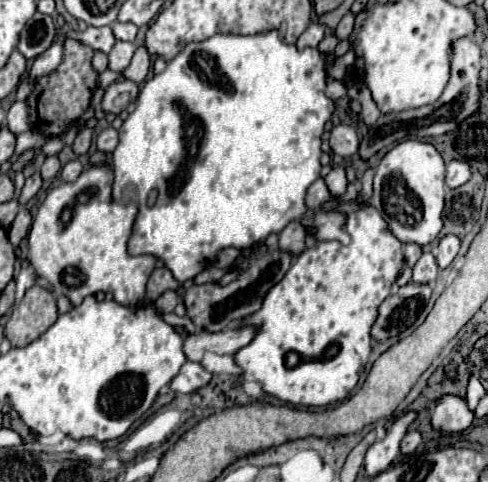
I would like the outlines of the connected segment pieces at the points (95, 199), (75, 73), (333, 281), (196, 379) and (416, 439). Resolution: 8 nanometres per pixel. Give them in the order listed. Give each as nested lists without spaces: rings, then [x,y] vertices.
[[[111,164],[91,166],[75,182],[63,182],[53,188],[33,218],[29,232],[31,266],[53,284],[57,294],[67,296],[73,306],[97,292],[111,292],[119,304],[137,306],[145,298],[145,284],[157,262],[157,258],[131,256],[127,252],[139,208],[137,204],[111,202],[111,184]]]
[[[77,40],[65,42],[65,58],[59,64],[59,68],[43,76],[43,80],[37,80],[33,92],[27,98],[33,130],[39,130],[47,138],[53,138],[53,136],[63,136],[69,126],[75,126],[79,122],[79,118],[89,108],[93,92],[99,86],[99,80],[97,80],[99,72],[95,72],[91,66],[93,54],[95,54],[93,48],[87,48]]]
[[[367,206],[359,212],[353,212],[349,214],[347,218],[347,224],[345,224],[349,236],[351,236],[351,244],[343,246],[339,242],[317,242],[313,248],[305,250],[295,262],[293,266],[289,268],[289,272],[285,274],[285,278],[273,286],[269,290],[269,294],[265,296],[265,302],[263,302],[263,308],[259,312],[255,312],[247,324],[257,324],[257,334],[255,338],[251,340],[251,344],[247,344],[245,348],[241,348],[237,354],[235,354],[235,360],[237,364],[243,368],[243,380],[255,380],[255,382],[261,382],[263,384],[263,390],[283,402],[289,402],[289,404],[295,404],[295,406],[329,406],[329,404],[335,404],[335,402],[341,402],[343,398],[347,398],[347,394],[357,386],[357,380],[359,380],[359,374],[363,370],[363,366],[367,364],[367,358],[371,354],[371,324],[377,316],[377,306],[389,296],[389,288],[391,284],[397,280],[397,274],[399,274],[399,268],[403,264],[403,254],[401,254],[401,242],[389,232],[387,228],[387,222],[379,216],[379,212],[373,208],[373,206]]]
[[[185,362],[181,372],[173,378],[171,390],[177,394],[193,394],[211,382],[211,374],[197,362]]]
[[[409,430],[409,432],[405,434],[403,442],[401,442],[401,452],[403,452],[403,454],[411,454],[411,452],[415,452],[415,448],[417,448],[419,444],[421,444],[421,436],[419,436],[419,432]]]

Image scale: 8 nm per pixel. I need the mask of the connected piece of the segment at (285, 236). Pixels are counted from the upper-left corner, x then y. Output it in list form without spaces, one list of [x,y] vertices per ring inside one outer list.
[[[301,222],[287,224],[287,228],[279,234],[279,250],[291,256],[299,256],[305,250],[305,236],[307,232]]]

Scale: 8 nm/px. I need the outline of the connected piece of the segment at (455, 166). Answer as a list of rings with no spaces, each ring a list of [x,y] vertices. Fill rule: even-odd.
[[[453,160],[453,162],[447,166],[445,184],[447,184],[449,188],[459,188],[459,186],[463,186],[469,178],[471,178],[471,170],[469,170],[469,164],[467,164],[467,162],[463,162],[463,160]]]

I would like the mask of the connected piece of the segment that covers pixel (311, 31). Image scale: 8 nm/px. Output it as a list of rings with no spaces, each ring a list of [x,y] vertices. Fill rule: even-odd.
[[[313,22],[313,24],[309,24],[309,28],[297,38],[295,46],[297,46],[299,50],[303,50],[303,48],[317,48],[317,44],[323,40],[323,34],[325,34],[325,26]]]

